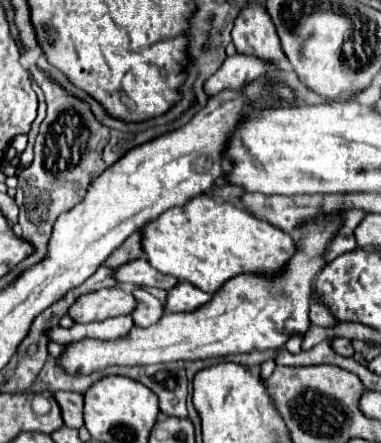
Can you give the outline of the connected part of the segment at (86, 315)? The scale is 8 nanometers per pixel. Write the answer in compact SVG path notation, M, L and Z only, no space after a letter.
M108 287L78 297L76 303L70 307L68 315L76 323L94 323L116 315L128 315L134 307L136 299L132 297L132 293L118 287Z

